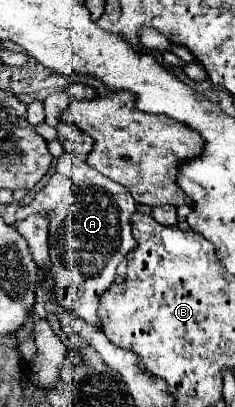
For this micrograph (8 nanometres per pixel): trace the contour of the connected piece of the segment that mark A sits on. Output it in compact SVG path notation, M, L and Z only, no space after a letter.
M90 137L66 141L56 173L50 177L46 187L36 193L28 207L20 207L16 211L16 219L24 219L38 211L50 211L48 243L54 277L54 301L62 311L76 313L86 323L102 327L98 317L100 297L110 289L118 263L138 245L130 231L130 217L136 213L136 203L126 187L86 165L86 157L92 149L94 141Z

